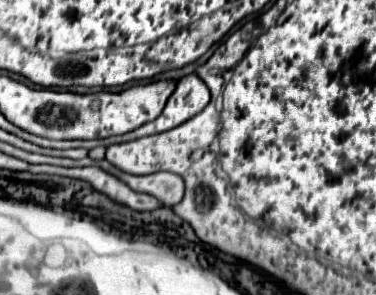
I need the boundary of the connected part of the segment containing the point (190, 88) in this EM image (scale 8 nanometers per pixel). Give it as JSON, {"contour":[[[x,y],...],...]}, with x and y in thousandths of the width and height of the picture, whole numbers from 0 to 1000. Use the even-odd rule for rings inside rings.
{"contour":[[[495,254],[473,275],[468,308],[452,322],[426,397],[378,424],[372,437],[346,444],[335,458],[319,458],[309,471],[351,478],[351,471],[426,451],[426,444],[452,444],[457,431],[473,431],[479,417],[527,390],[553,356],[553,342],[559,342],[559,308],[543,288],[543,275],[532,275],[521,254]]]}

